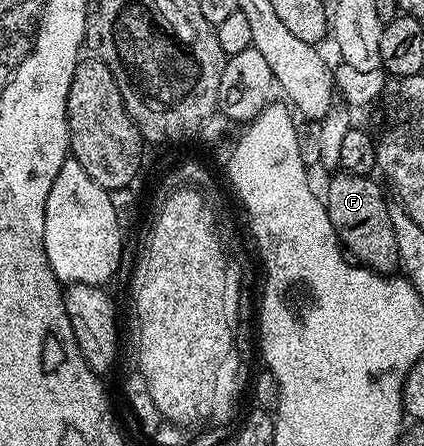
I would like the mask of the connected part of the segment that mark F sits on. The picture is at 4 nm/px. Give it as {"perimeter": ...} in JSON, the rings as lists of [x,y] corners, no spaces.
{"perimeter":[[[336,173],[340,174],[334,175],[328,182],[326,205],[328,218],[332,221],[341,247],[359,265],[367,266],[377,274],[395,275],[400,270],[398,240],[394,236],[390,202],[384,199],[383,188],[375,182],[375,177],[366,174]]]}

